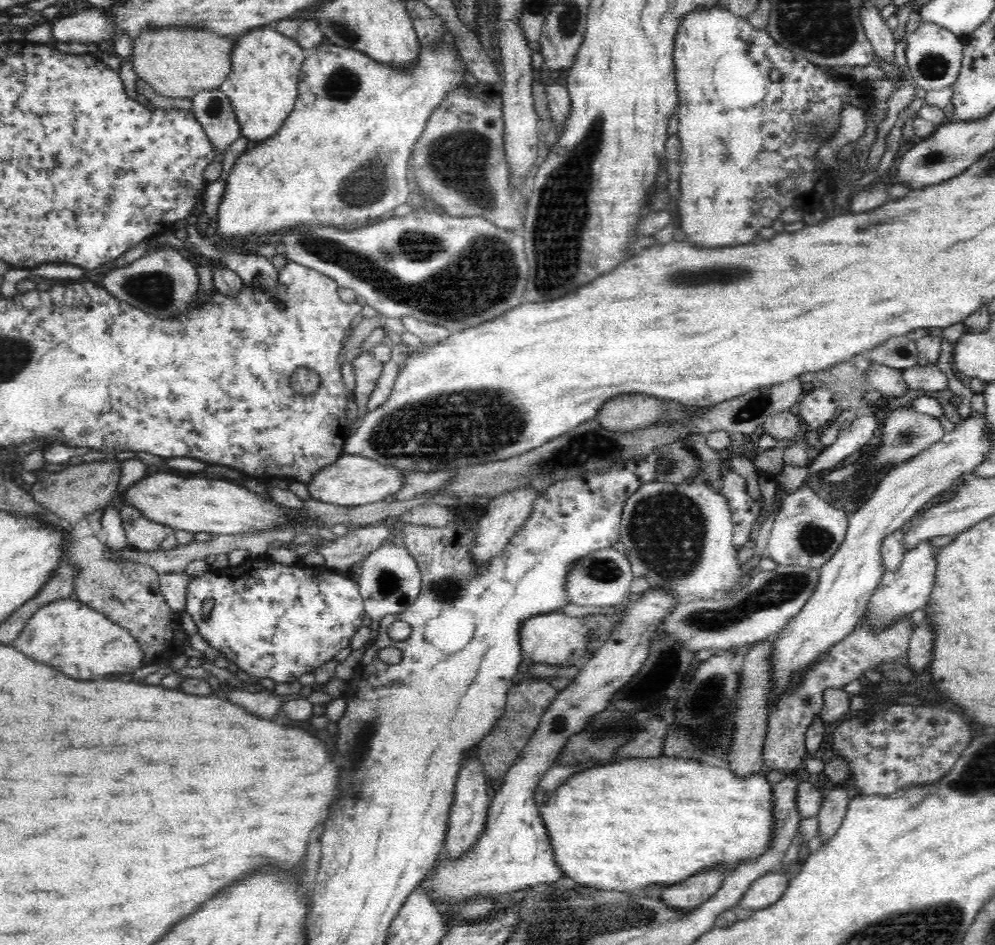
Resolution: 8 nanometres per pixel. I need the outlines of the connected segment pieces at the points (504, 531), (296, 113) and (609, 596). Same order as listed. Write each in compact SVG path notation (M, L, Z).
M516 488L488 501L481 523L477 524L477 543L472 550L474 561L478 562L478 565L486 565L492 558L500 556L503 549L510 545L514 534L522 528L522 524L530 516L539 493L535 488Z
M442 44L436 50L422 48L422 52L419 52L418 48L418 56L410 66L405 67L378 63L363 52L336 45L320 46L316 50L308 52L301 67L298 98L294 109L282 123L282 128L270 140L245 150L236 158L232 170L225 180L224 196L218 206L216 234L224 240L254 240L252 244L256 244L256 238L259 236L270 236L273 232L302 224L302 222L330 227L346 226L346 224L356 224L372 220L372 218L382 219L390 215L398 206L408 203L411 193L411 189L408 187L410 183L409 161L413 147L424 133L429 116L433 114L434 110L441 107L446 96L456 92L462 84L462 68L466 62L460 60L460 55L456 45Z
M604 548L598 552L590 552L590 556L578 560L570 567L568 592L569 602L578 606L618 607L627 601L630 584L634 580L630 562L624 554L614 548Z

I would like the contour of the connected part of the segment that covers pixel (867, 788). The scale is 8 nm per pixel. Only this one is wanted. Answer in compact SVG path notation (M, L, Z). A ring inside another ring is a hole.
M895 704L878 712L870 722L858 718L844 721L833 730L833 751L836 756L842 756L850 767L852 782L858 788L860 795L883 794L890 796L910 784L926 785L931 781L940 780L959 759L959 756L968 748L972 740L970 726L962 720L956 712L946 712L942 706L928 708L928 706L912 706Z

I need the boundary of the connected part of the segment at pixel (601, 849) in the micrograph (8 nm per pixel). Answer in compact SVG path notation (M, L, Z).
M664 756L648 758L629 758L618 760L609 765L600 765L570 775L563 785L558 786L553 795L546 797L544 805L539 808L542 821L546 824L549 839L553 847L553 857L561 871L570 878L570 883L586 885L592 889L632 892L647 890L656 886L673 886L684 882L689 876L700 871L710 871L714 867L722 867L728 873L737 867L738 863L746 859L758 859L768 851L773 843L773 785L765 776L754 773L752 776L737 776L728 768L714 767L700 764L695 760L666 760Z

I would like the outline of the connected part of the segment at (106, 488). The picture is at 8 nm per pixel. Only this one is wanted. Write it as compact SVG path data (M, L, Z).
M108 456L103 461L84 462L58 471L58 474L42 476L36 484L33 484L32 496L51 515L58 516L63 522L76 525L80 520L94 514L96 510L103 510L108 506L114 492L117 492L120 479L121 463Z

